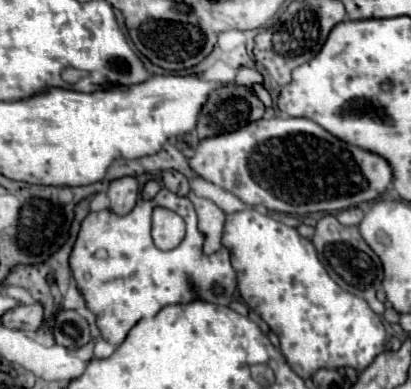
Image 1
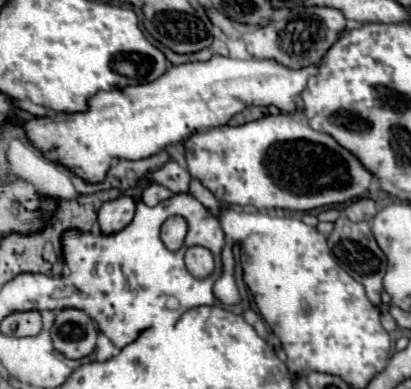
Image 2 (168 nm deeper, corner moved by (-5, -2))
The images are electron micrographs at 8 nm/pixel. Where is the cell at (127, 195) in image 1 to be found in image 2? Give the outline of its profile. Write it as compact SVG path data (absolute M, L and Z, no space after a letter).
M120 196L116 200L104 202L98 212L100 232L110 236L126 228L134 218L134 200L130 196Z

